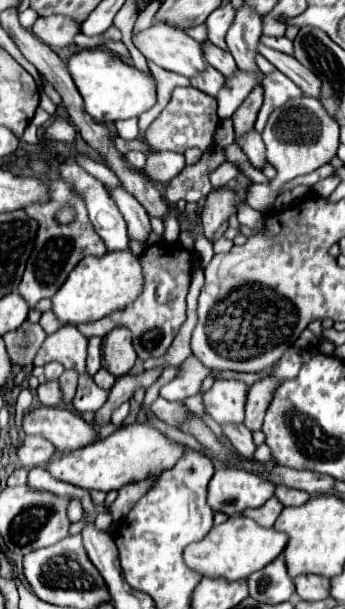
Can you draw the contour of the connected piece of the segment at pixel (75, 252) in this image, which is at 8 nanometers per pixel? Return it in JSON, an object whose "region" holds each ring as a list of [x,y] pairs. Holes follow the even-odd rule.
{"region":[[[56,178],[52,182],[50,202],[30,206],[30,208],[26,208],[26,214],[38,222],[38,234],[36,234],[34,250],[32,250],[32,254],[28,258],[22,282],[18,284],[18,294],[26,300],[26,304],[30,308],[34,308],[38,304],[38,300],[52,298],[60,290],[60,286],[66,282],[72,268],[84,256],[102,256],[106,252],[106,246],[104,246],[102,238],[96,234],[96,230],[92,230],[92,224],[88,222],[88,212],[86,212],[86,206],[84,206],[82,198],[76,196],[72,192],[72,188],[66,182],[62,182],[60,178]],[[64,206],[72,206],[76,210],[76,216],[74,216],[74,220],[70,224],[60,224],[56,220],[56,214]]]}

